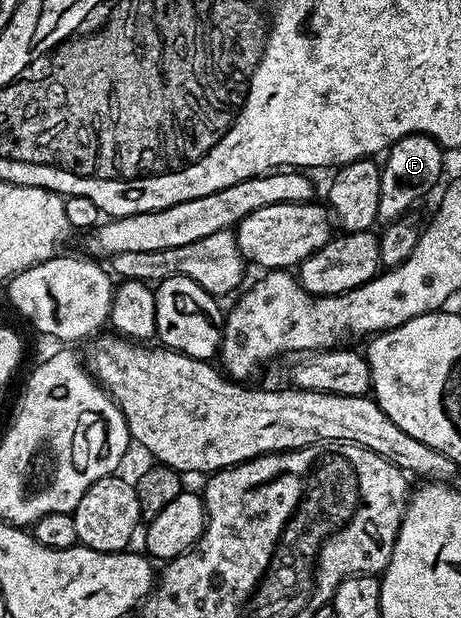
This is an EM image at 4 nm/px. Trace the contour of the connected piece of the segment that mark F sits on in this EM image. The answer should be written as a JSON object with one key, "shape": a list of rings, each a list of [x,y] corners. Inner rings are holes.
{"shape":[[[410,134],[402,138],[397,144],[387,149],[386,157],[388,161],[383,161],[380,177],[382,178],[382,190],[380,191],[380,201],[378,202],[378,214],[376,215],[377,225],[385,226],[405,215],[409,211],[411,204],[416,204],[436,183],[440,180],[440,175],[444,172],[445,149],[440,147],[438,141],[430,138],[426,134]]]}

